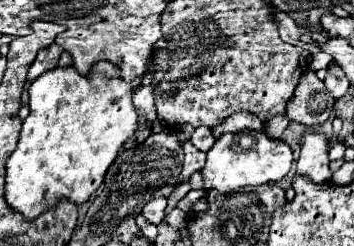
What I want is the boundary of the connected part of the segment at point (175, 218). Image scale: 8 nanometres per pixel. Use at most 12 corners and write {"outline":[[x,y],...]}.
{"outline":[[179,207],[167,213],[165,219],[171,227],[183,229],[187,213]]}

